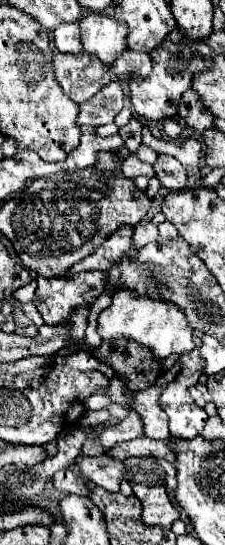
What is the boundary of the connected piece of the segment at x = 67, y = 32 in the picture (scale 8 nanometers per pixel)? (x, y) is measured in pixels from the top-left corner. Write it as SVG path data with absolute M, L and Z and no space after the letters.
M61 24L53 32L53 44L61 54L81 54L81 36L77 24Z

